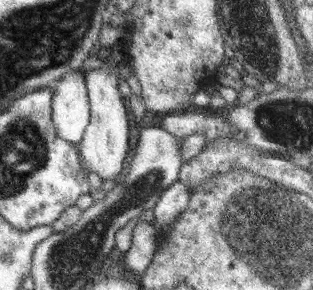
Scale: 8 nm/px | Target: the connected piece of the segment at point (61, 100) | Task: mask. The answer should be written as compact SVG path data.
M81 72L66 74L53 84L52 117L58 137L78 144L90 125L90 98Z

